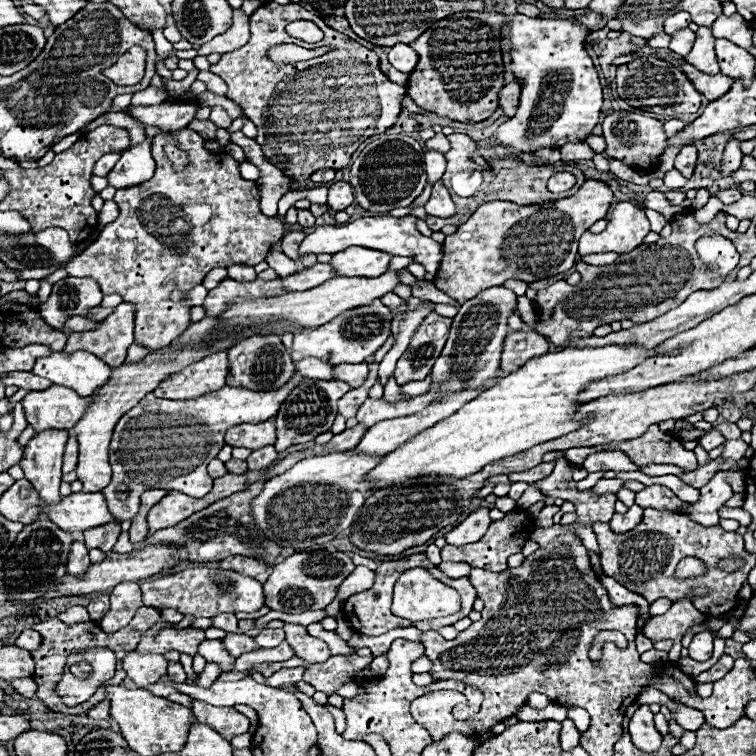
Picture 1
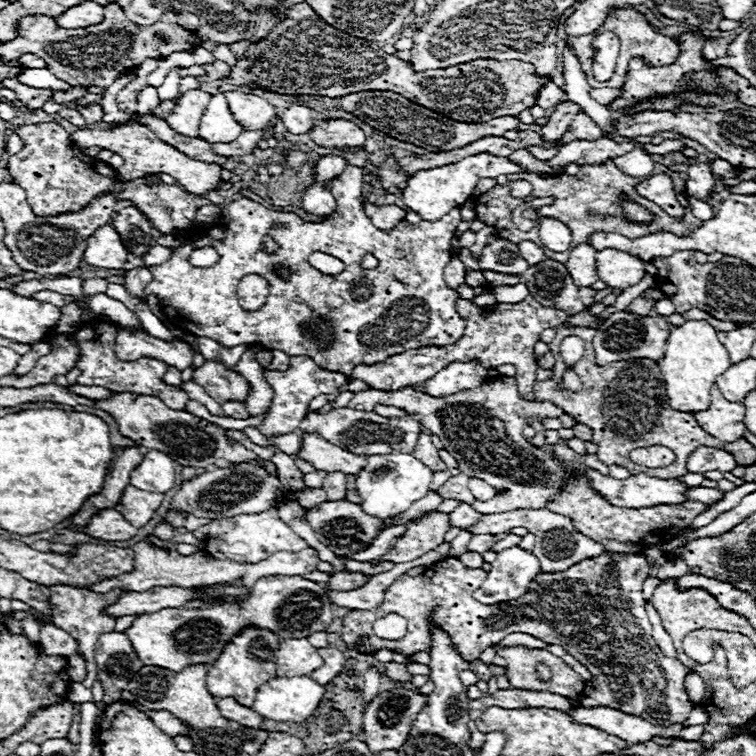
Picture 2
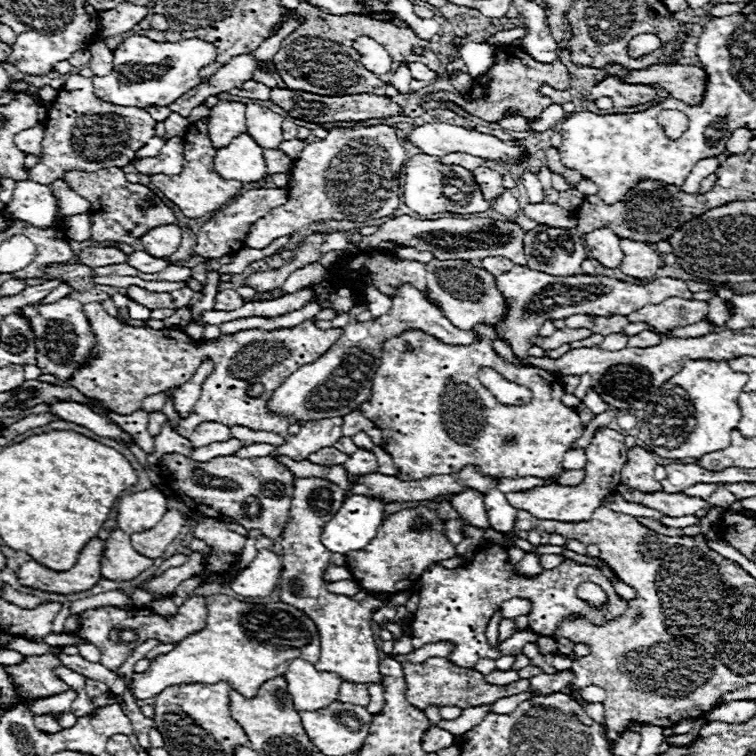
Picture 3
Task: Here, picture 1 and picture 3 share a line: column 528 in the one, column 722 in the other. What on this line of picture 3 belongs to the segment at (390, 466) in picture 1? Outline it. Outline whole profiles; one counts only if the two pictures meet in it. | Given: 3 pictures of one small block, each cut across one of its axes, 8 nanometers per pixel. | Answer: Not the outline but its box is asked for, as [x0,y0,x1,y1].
[638,360,748,458]

